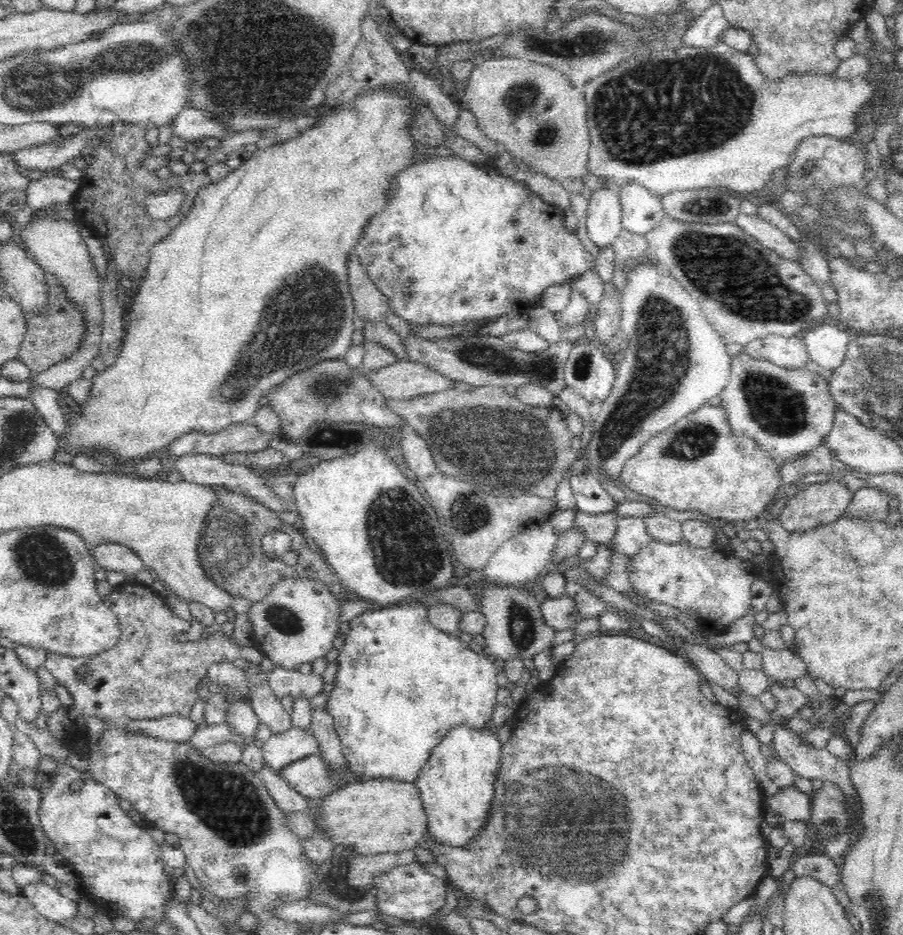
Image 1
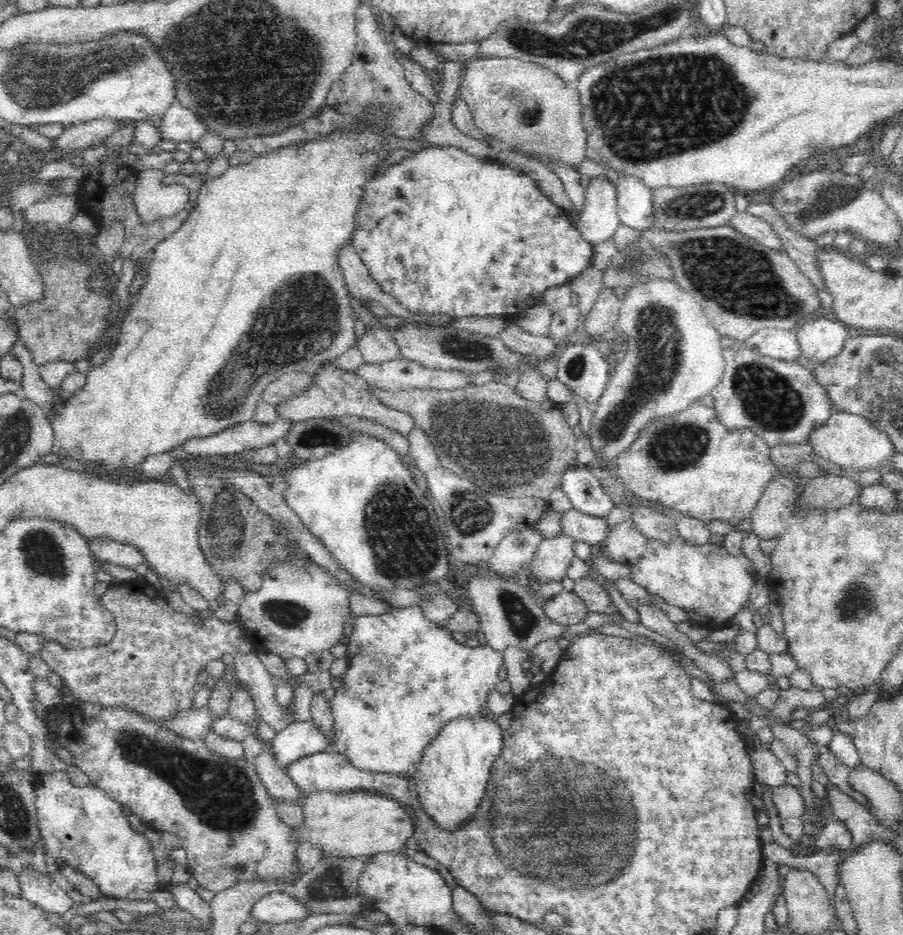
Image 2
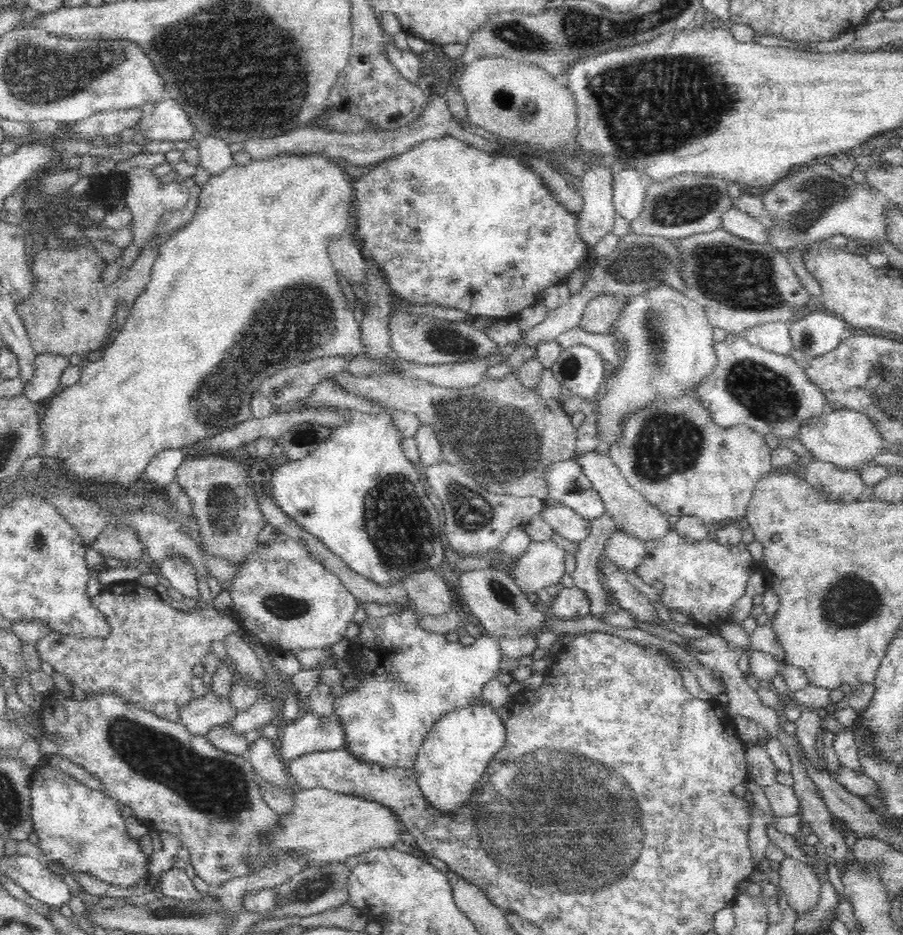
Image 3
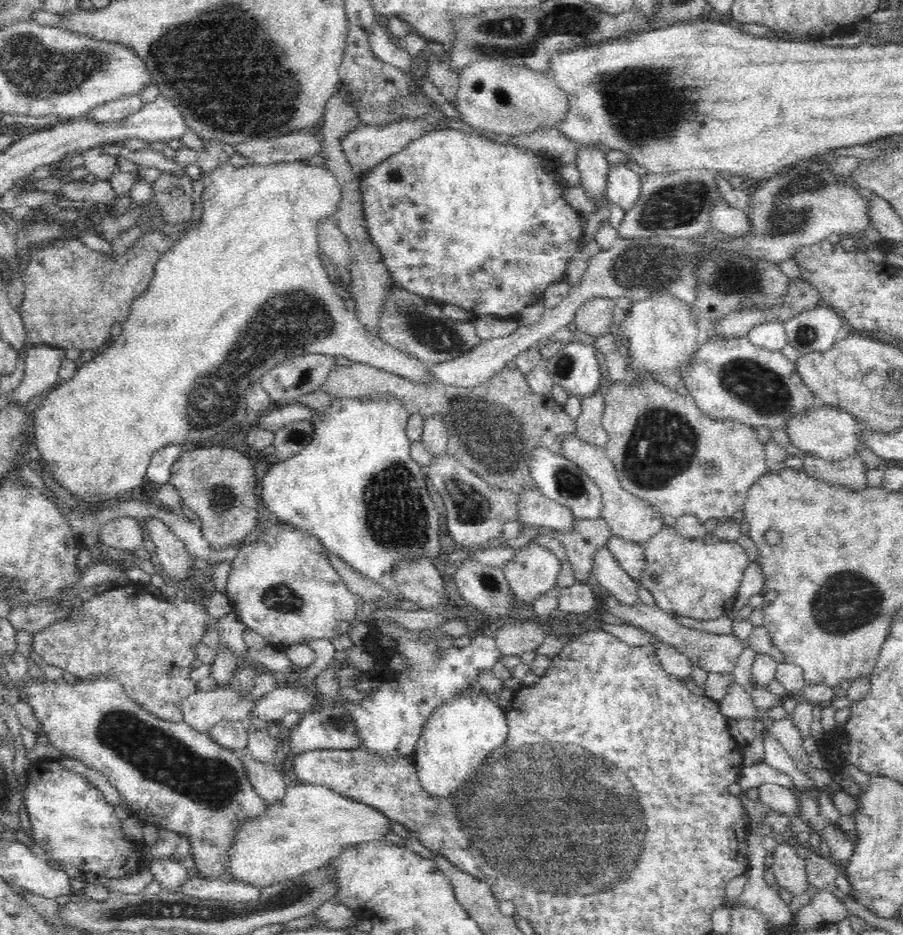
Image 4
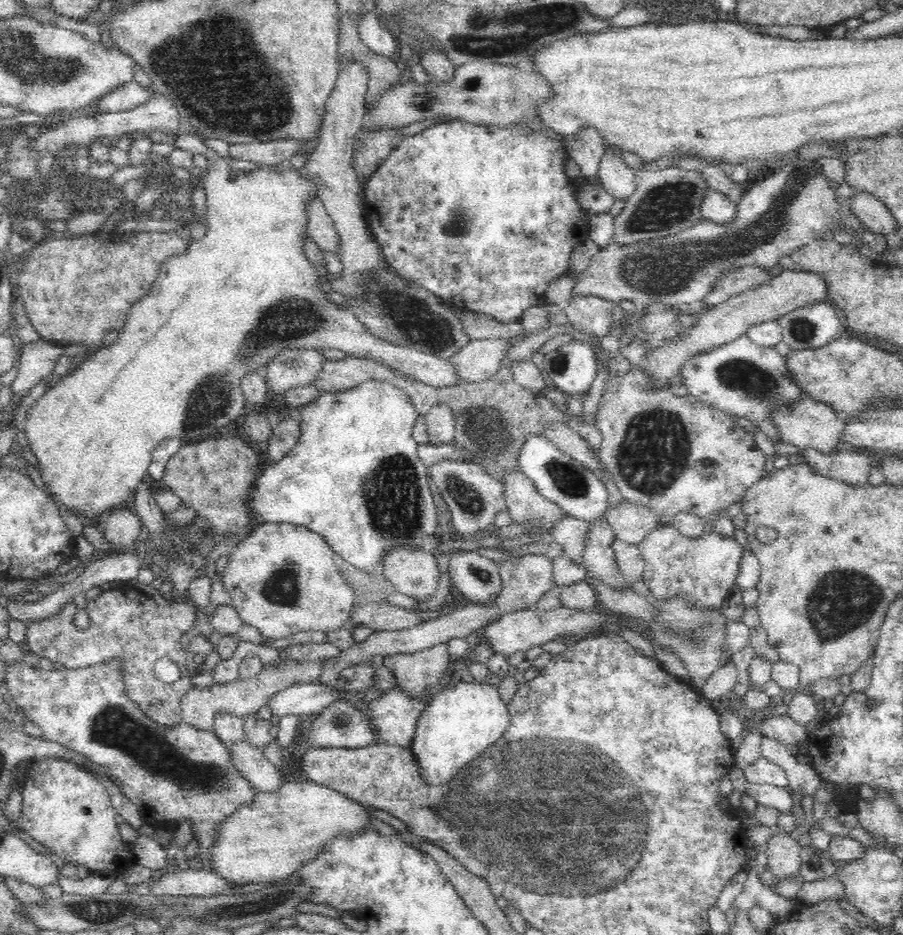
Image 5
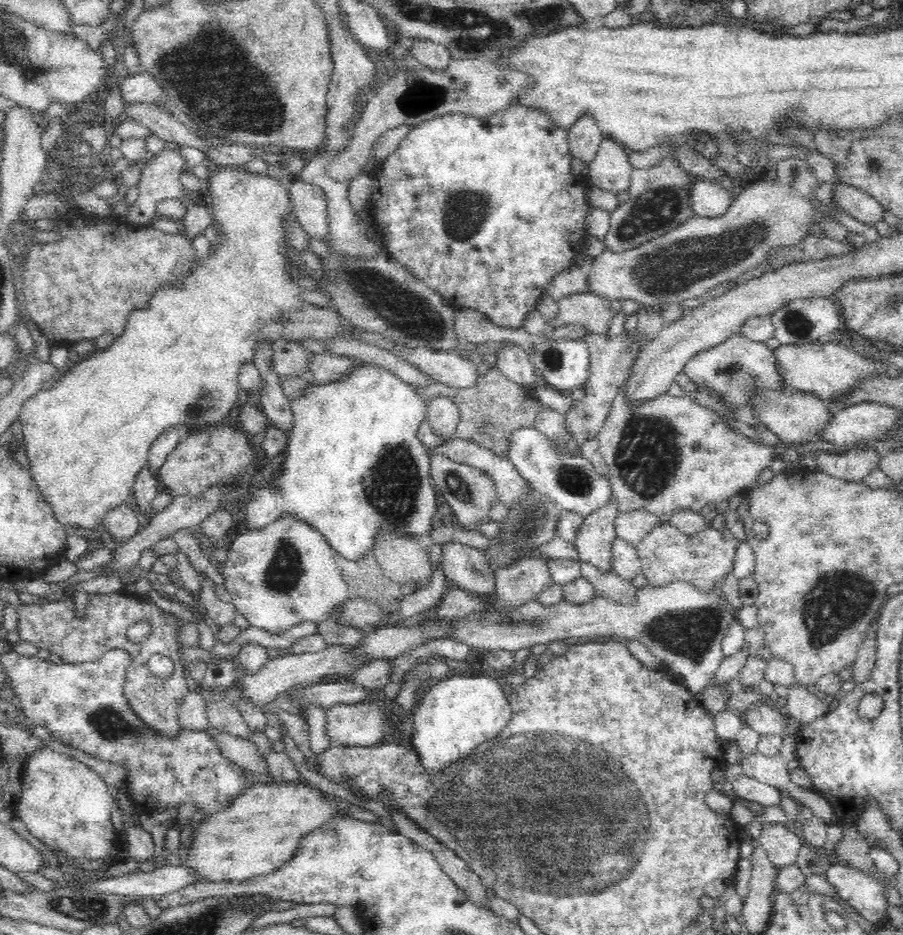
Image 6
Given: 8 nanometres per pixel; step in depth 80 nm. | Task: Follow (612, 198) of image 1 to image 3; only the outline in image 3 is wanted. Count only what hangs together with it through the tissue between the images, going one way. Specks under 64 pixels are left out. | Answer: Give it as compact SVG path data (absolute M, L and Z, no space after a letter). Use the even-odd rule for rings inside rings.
M592 165L591 168L586 166L586 172L580 177L580 191L583 196L582 210L577 213L577 227L579 235L584 242L593 247L602 236L613 232L614 218L616 218L616 209L612 202L612 182L614 177L610 173L610 168L602 167L602 165Z

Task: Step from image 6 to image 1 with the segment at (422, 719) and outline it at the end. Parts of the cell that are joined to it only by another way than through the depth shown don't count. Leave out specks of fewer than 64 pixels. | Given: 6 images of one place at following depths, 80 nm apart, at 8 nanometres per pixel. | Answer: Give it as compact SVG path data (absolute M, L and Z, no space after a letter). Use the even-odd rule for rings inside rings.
M458 726L450 730L442 742L432 748L430 760L420 770L417 788L427 815L427 833L421 844L428 849L433 845L468 847L488 824L496 795L498 766L502 743L489 728L474 730Z

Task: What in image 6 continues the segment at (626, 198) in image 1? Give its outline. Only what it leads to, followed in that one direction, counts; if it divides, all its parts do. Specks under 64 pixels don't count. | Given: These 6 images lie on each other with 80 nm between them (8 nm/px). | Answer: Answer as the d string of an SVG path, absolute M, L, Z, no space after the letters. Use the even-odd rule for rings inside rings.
M604 138L596 158L592 160L585 180L601 189L622 194L630 188L633 170L624 146L615 140Z

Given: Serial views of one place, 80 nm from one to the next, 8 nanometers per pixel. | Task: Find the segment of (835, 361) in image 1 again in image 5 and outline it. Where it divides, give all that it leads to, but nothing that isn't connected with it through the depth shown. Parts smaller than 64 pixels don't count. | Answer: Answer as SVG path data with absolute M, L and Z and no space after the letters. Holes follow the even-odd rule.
M827 300L794 310L792 313L780 318L777 322L783 331L782 339L777 349L779 354L785 357L800 350L826 347L845 333L842 324L840 324L840 318L836 314L836 308Z

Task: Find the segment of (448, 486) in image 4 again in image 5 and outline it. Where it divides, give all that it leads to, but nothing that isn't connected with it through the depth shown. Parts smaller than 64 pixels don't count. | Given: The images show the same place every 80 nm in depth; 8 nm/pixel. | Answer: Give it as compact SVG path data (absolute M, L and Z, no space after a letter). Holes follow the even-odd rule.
M442 459L434 466L429 466L429 478L436 484L447 508L451 512L451 521L457 536L466 542L478 540L481 536L492 535L498 512L507 510L504 499L504 484L492 478L473 462L454 459Z

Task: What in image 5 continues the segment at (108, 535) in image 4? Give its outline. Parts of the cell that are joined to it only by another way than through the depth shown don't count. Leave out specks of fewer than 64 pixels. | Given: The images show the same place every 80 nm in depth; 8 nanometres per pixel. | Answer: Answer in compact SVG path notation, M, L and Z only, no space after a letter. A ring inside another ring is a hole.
M130 508L116 509L103 517L99 523L107 540L115 548L127 548L138 541L141 518Z

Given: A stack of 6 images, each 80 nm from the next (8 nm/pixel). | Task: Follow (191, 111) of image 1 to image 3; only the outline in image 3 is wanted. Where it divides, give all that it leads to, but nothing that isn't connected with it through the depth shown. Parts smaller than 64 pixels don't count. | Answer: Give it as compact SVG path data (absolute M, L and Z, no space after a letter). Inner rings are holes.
M172 98L157 103L151 115L142 116L139 122L140 136L144 140L190 140L198 137L188 113Z

